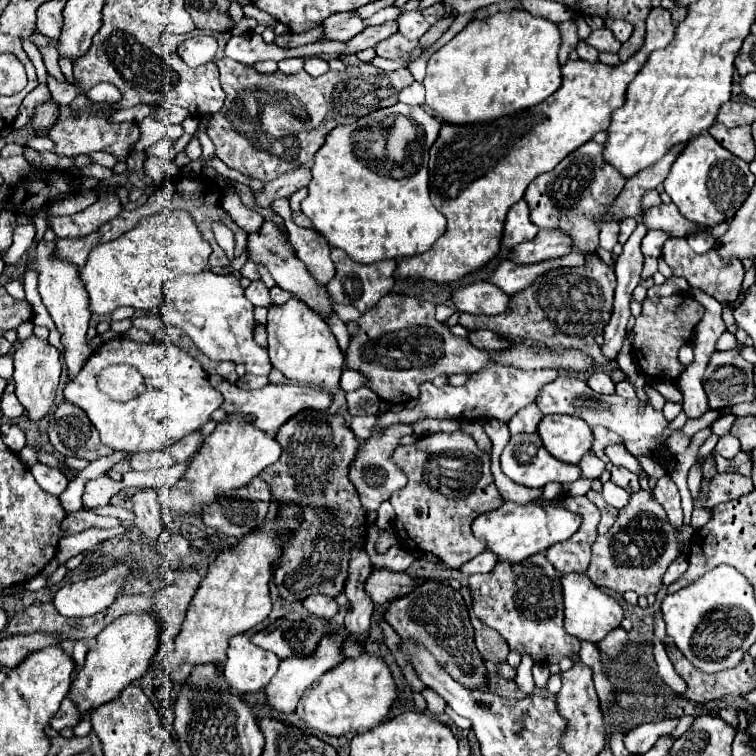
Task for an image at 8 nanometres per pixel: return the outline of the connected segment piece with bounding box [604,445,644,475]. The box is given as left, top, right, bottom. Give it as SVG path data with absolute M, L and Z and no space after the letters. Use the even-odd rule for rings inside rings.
M610 445L610 447L604 449L604 453L608 455L608 459L610 459L614 465L622 465L622 467L630 469L630 471L636 473L636 475L642 475L642 473L644 473L642 467L640 467L640 463L638 463L638 459L634 459L624 445Z

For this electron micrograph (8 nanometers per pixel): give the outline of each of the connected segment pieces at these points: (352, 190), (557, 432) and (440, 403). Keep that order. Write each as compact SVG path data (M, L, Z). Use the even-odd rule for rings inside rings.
M398 103L372 111L356 123L340 125L328 133L326 143L314 155L312 179L308 183L308 197L302 201L302 213L312 219L314 229L326 237L330 247L344 249L350 259L368 265L384 259L420 255L444 235L446 219L432 205L428 191L428 151L440 127L440 121L422 107ZM398 115L408 117L418 127L418 139L406 147L406 159L402 163L392 163L386 155L372 159L368 139L352 147L352 135L362 135L376 127L390 129Z
M546 415L538 423L536 433L548 453L564 463L578 463L592 447L592 429L576 417Z
M488 363L488 367L482 367L480 371L472 373L468 381L462 387L434 387L432 383L420 385L420 397L416 399L414 407L406 407L400 413L384 413L382 419L378 419L376 429L390 427L394 423L416 423L420 419L498 419L502 423L508 423L522 407L536 401L540 389L546 383L552 383L556 379L558 371L554 369L542 369L542 371L524 371L516 367L508 367L502 363Z

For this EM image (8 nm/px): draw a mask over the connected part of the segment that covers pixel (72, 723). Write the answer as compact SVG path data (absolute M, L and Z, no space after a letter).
M66 697L66 699L62 701L58 713L52 717L50 725L52 725L52 729L62 731L64 727L76 727L76 725L80 723L80 719L82 719L82 715L80 715L76 703L74 703L70 697Z

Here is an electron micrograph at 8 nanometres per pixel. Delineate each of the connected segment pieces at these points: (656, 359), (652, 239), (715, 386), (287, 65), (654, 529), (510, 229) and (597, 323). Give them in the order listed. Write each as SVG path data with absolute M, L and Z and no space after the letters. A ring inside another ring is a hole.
M670 295L670 297L646 297L642 303L642 315L634 325L634 353L638 353L638 365L644 375L662 377L666 381L676 381L682 373L678 363L678 349L692 341L694 327L704 317L704 307L690 295Z
M648 231L642 239L642 255L644 257L660 257L662 245L666 243L668 235L664 231Z
M738 349L716 351L704 373L704 391L708 395L712 409L752 401L752 363L744 361Z
M286 59L286 61L280 61L278 63L278 71L282 71L282 73L298 73L300 69L302 69L302 65L304 65L304 59Z
M642 489L632 493L630 505L618 513L612 529L596 539L592 545L592 563L586 573L598 587L616 593L632 589L642 597L656 595L664 587L662 575L666 573L668 565L682 555L682 547L690 541L692 535L694 529L690 525L676 529L668 521L664 507L648 491Z
M522 199L516 205L510 207L506 223L504 223L504 237L502 243L506 247L516 247L524 241L530 241L532 237L536 237L538 227L530 221L530 209L528 203Z
M588 257L586 265L582 267L560 267L538 277L534 285L530 285L526 291L510 297L510 309L506 313L494 317L462 313L460 325L468 327L470 331L490 329L500 335L538 341L546 347L574 347L592 355L598 365L606 365L608 359L602 355L602 347L596 343L596 335L604 333L604 327L612 317L614 289L616 289L614 271L606 267L602 259ZM576 277L578 277L578 289L576 289ZM584 279L596 283L598 289L586 287Z

